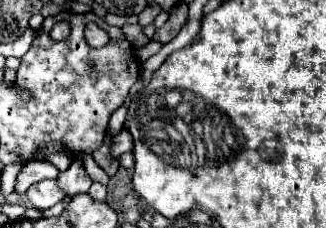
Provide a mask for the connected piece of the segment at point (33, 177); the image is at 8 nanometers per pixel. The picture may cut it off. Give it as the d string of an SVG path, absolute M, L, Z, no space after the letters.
M36 159L36 161L30 161L26 163L26 167L20 171L18 175L18 183L16 183L16 191L18 193L26 193L26 189L42 179L56 179L58 177L58 169L48 163L48 161L42 161L42 159Z

